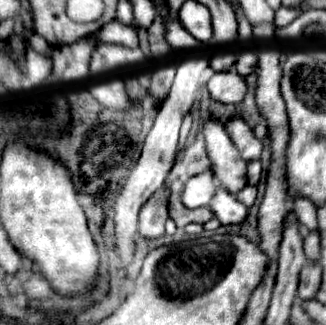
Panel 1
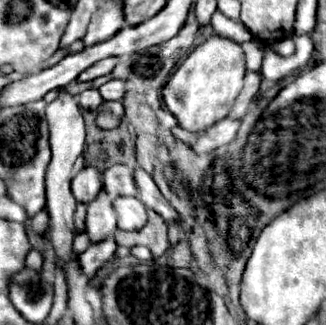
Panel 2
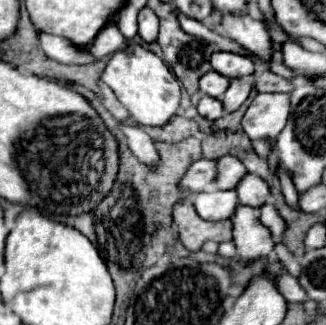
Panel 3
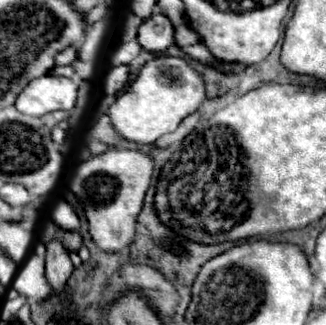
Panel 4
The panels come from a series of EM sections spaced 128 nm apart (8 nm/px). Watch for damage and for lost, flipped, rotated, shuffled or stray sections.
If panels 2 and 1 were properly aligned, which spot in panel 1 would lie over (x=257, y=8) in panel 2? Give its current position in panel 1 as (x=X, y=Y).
(x=75, y=18)

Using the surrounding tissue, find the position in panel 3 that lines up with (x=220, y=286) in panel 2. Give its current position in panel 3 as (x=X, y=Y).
(x=127, y=278)

